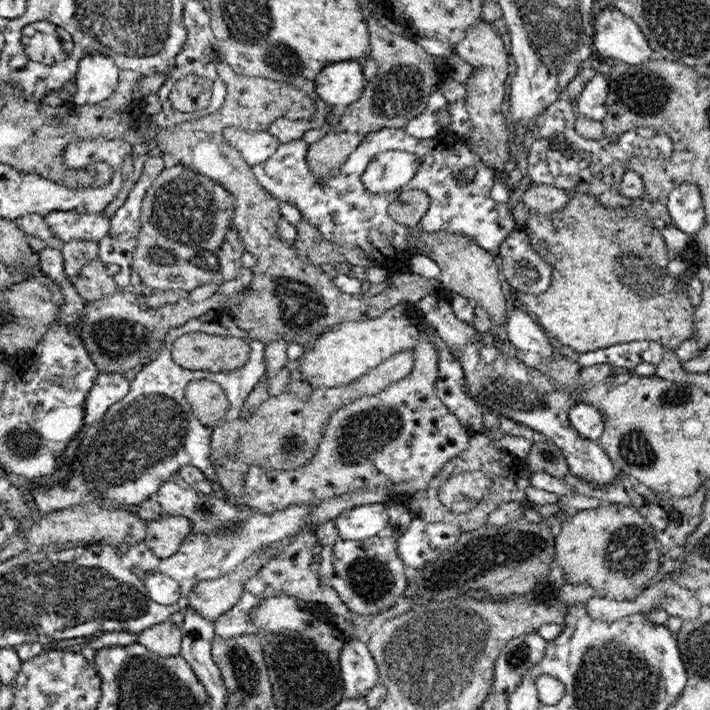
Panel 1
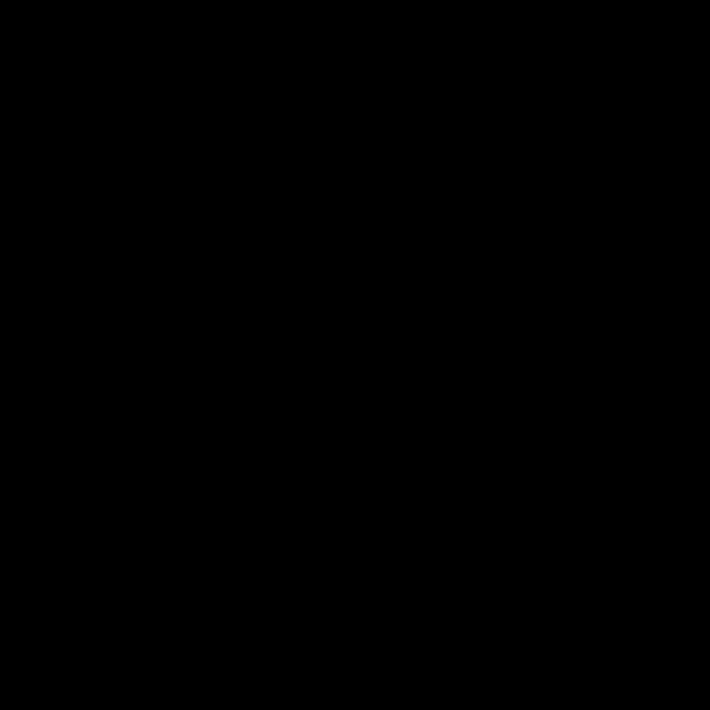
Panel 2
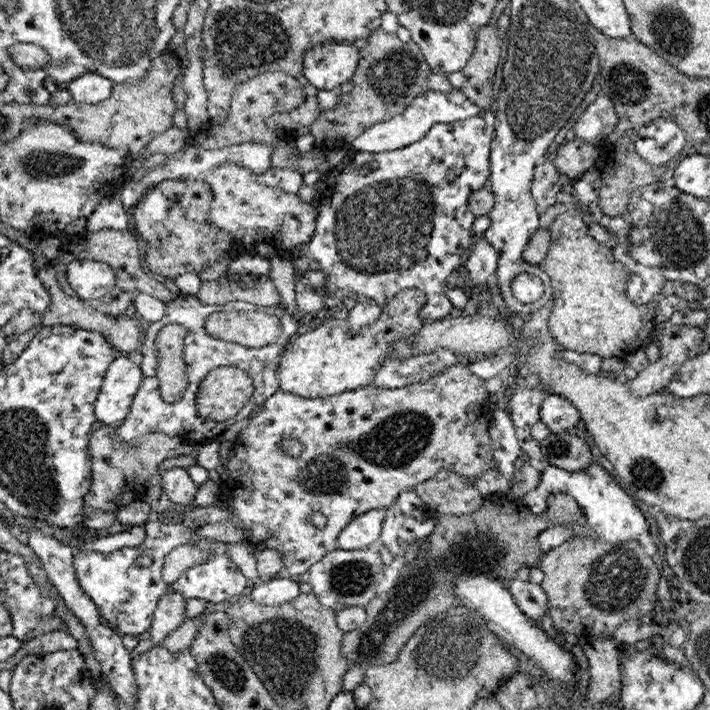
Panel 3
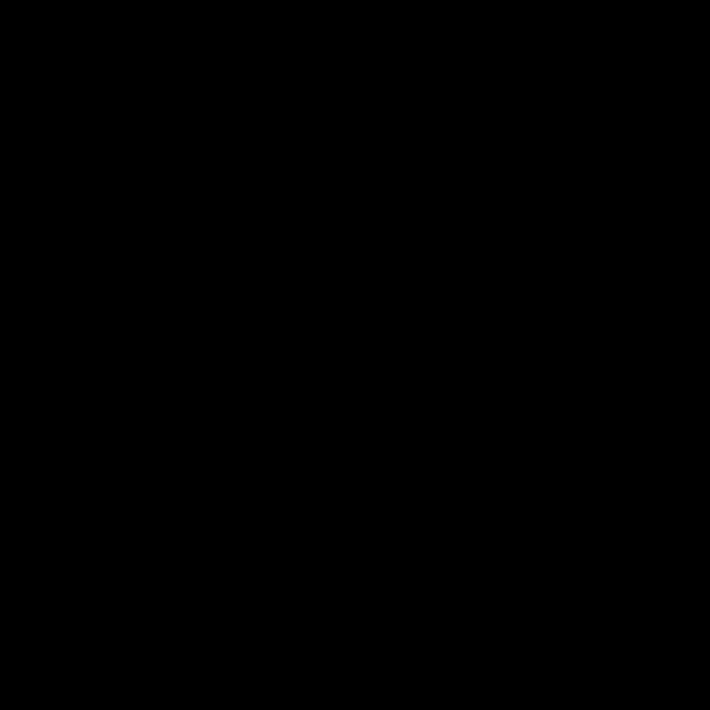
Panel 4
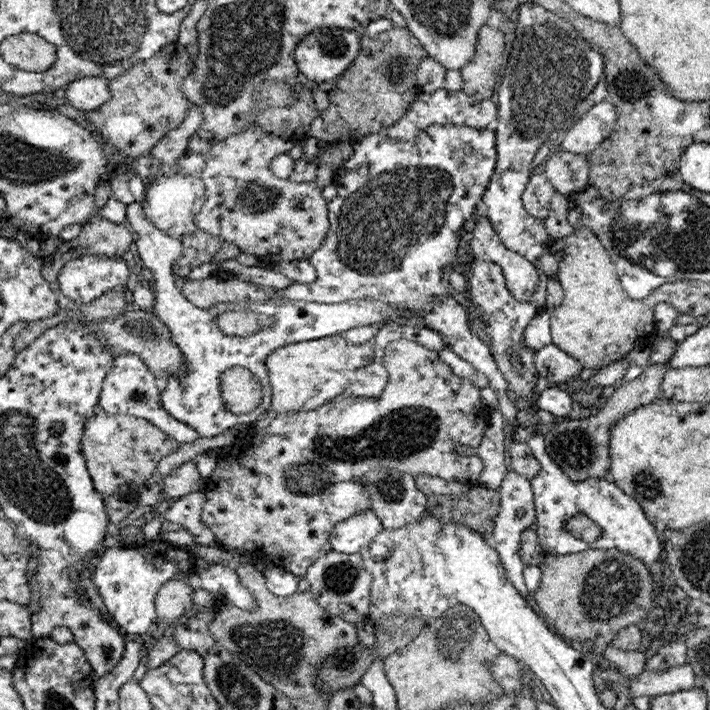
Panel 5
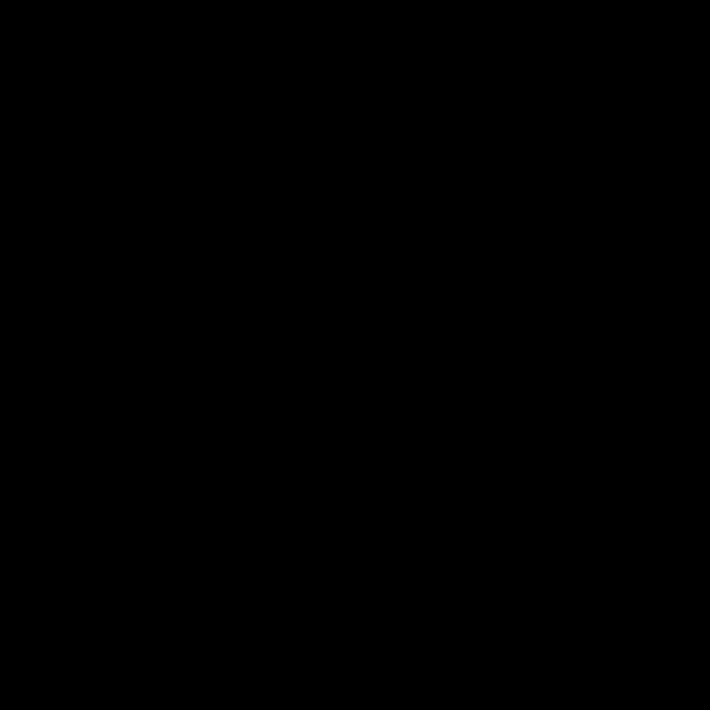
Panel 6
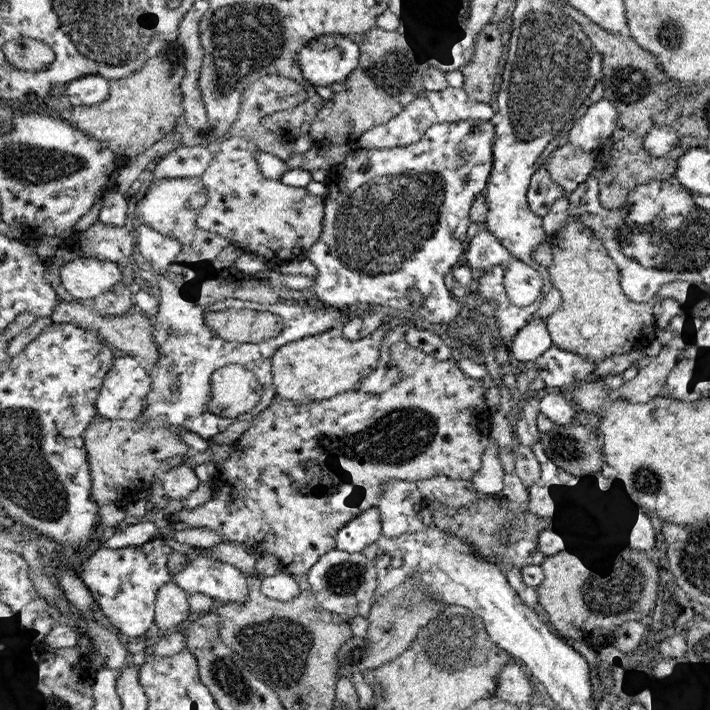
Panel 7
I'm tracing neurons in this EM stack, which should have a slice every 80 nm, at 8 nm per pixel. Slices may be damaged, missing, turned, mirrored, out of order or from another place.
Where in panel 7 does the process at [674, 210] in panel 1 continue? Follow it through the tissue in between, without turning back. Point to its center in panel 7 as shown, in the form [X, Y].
[700, 170]

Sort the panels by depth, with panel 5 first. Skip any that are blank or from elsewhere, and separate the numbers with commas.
5, 7, 3, 1

